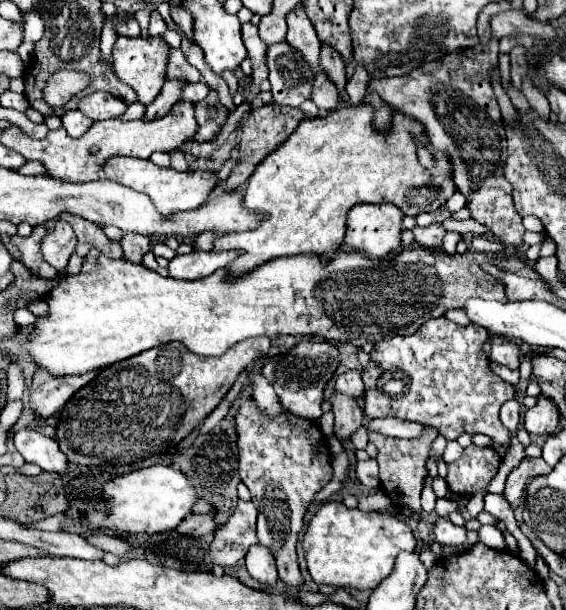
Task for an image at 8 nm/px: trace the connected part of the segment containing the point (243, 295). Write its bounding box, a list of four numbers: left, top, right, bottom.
[21,249,539,375]

